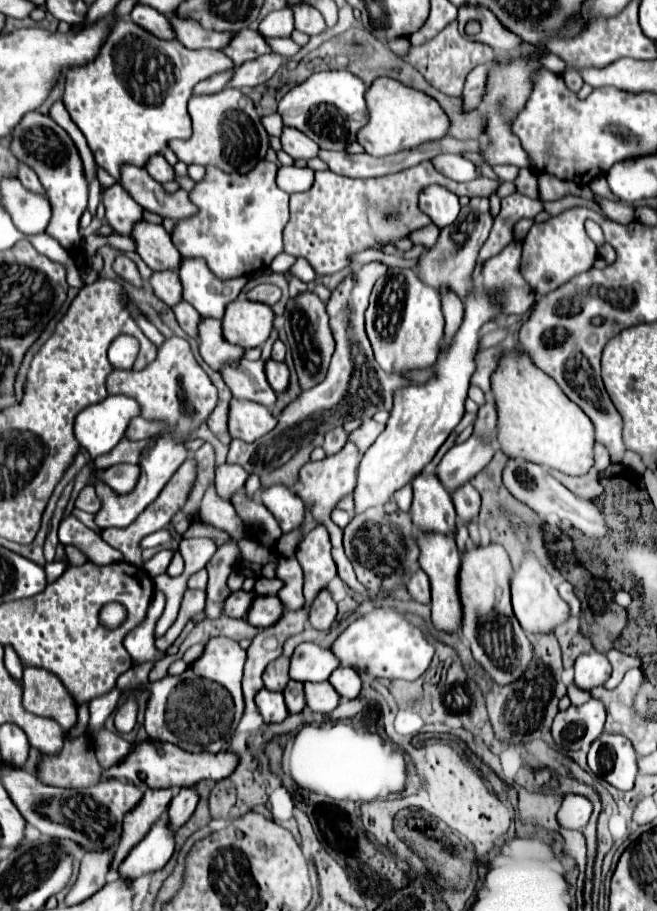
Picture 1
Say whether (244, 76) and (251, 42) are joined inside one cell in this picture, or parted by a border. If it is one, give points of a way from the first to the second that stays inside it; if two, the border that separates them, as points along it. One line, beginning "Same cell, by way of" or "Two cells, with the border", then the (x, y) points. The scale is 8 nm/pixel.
Two cells, with the border (237, 67), (242, 66), (242, 64), (249, 63), (249, 61), (257, 60), (260, 56), (270, 55), (273, 51)

